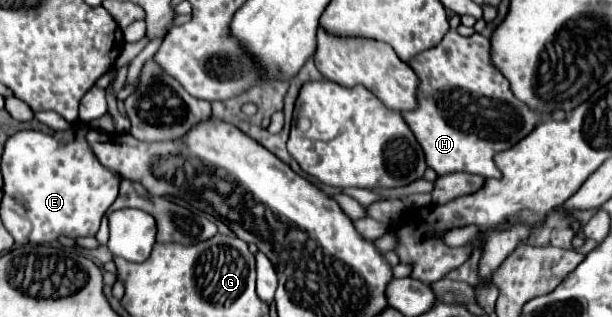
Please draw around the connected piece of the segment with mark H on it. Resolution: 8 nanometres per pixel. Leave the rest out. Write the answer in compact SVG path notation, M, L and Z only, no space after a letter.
M450 30L440 44L408 60L420 84L416 90L418 106L400 112L424 150L426 164L438 176L450 172L468 172L482 178L500 178L494 154L512 148L530 130L540 116L510 92L508 80L490 62L490 40L472 34L468 38Z

